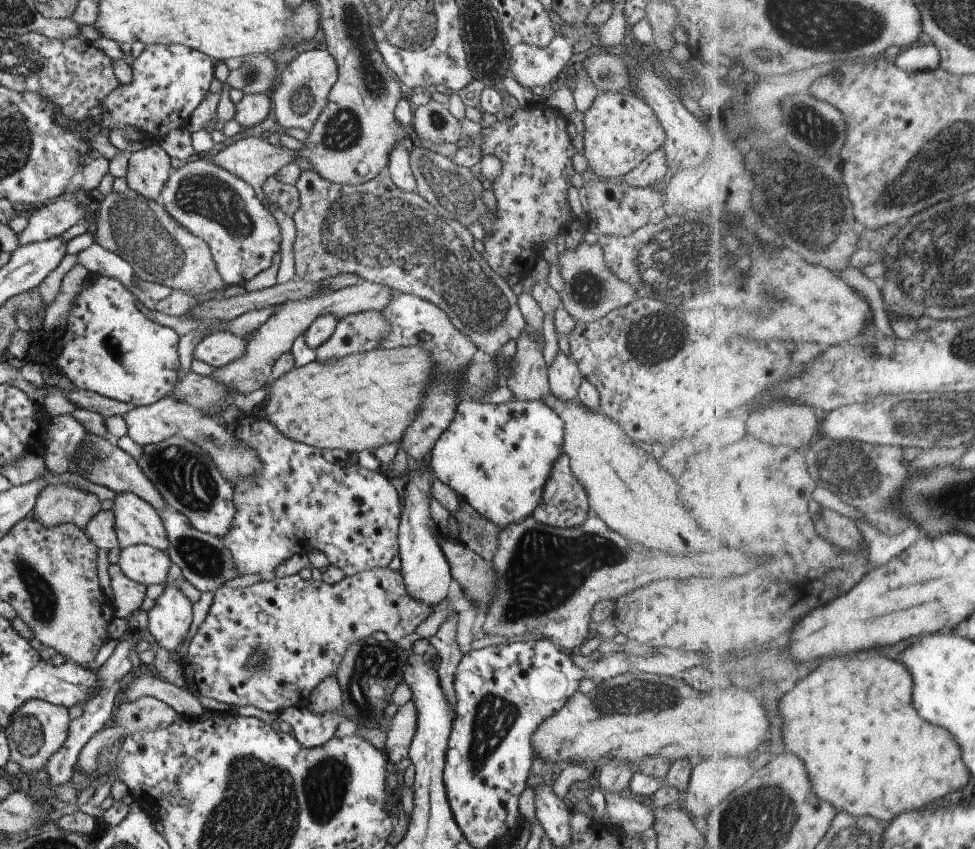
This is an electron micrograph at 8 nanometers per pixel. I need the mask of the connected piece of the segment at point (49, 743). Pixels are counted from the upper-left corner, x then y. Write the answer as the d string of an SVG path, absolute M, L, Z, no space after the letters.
M32 699L25 702L12 716L7 726L9 760L14 760L21 768L21 781L27 785L27 776L42 772L48 764L48 759L55 755L68 738L70 714L63 706L52 704L42 699Z

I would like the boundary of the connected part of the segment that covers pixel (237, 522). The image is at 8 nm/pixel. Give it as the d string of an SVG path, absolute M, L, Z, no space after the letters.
M252 414L239 418L238 421L228 426L228 428L235 432L235 439L238 439L239 442L244 441L247 444L247 447L252 447L256 452L258 452L259 457L263 462L263 469L259 473L259 477L257 479L239 479L236 483L234 483L233 503L236 507L235 520L233 521L233 527L228 531L228 534L222 537L224 544L232 553L239 576L243 576L244 574L259 574L262 577L262 581L272 580L276 577L275 570L278 566L281 566L283 560L290 558L294 553L304 554L309 553L314 549L322 551L328 557L328 560L332 565L337 566L340 570L343 570L346 577L358 575L359 572L368 568L386 568L389 566L390 561L398 554L399 551L398 533L399 522L401 519L401 505L398 492L396 491L399 487L398 484L394 483L390 478L378 471L368 470L364 467L356 466L351 462L328 462L323 457L321 449L317 449L308 446L303 442L291 439L289 436L282 434L273 422L270 422L269 420L260 420L260 418L252 416Z

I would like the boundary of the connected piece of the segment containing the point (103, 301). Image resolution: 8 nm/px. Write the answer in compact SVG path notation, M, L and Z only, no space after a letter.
M94 275L89 277L89 280L87 282L87 288L84 289L81 293L76 295L74 304L72 308L70 308L70 312L68 314L68 317L66 318L66 332L62 334L62 338L60 338L59 344L61 346L58 346L56 350L60 350L60 357L54 358L55 366L52 367L51 372L63 374L68 378L68 380L72 381L72 384L75 384L78 389L86 389L89 391L94 391L97 393L100 393L102 396L105 397L110 397L116 400L119 400L120 402L127 402L127 403L132 403L135 407L139 407L142 405L151 405L154 404L157 400L160 400L162 397L165 397L168 393L170 393L173 390L173 387L177 384L177 374L179 373L179 340L181 339L178 334L176 334L175 330L172 330L170 327L165 327L164 325L161 325L158 322L154 322L152 320L149 320L139 309L138 306L136 305L136 300L144 300L147 304L150 304L150 301L147 299L146 296L140 294L137 292L137 287L134 285L134 278L133 278L133 286L134 290L127 289L118 279L112 278L112 277L107 277L103 276L102 278L97 279Z

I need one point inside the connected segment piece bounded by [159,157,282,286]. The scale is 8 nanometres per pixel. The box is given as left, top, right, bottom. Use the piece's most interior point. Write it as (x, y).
(213, 204)

